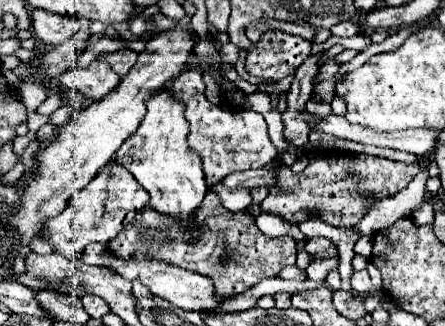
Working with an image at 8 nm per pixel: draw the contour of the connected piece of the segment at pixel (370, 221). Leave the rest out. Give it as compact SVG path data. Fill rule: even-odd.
M423 169L415 175L415 179L401 189L399 193L377 201L367 215L357 223L357 231L361 235L375 235L379 229L393 225L401 217L409 217L425 199L425 181L429 177L429 169Z

